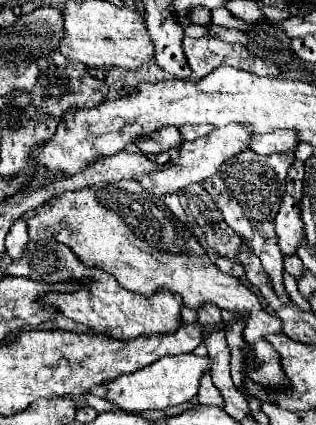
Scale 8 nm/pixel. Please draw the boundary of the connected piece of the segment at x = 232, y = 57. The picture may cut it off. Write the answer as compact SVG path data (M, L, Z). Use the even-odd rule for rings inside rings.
M185 37L183 51L195 79L205 77L209 71L221 65L231 65L235 69L251 71L263 77L279 75L279 67L275 63L267 63L255 55L249 55L249 51L241 43L223 43L211 37L199 37L199 39Z

